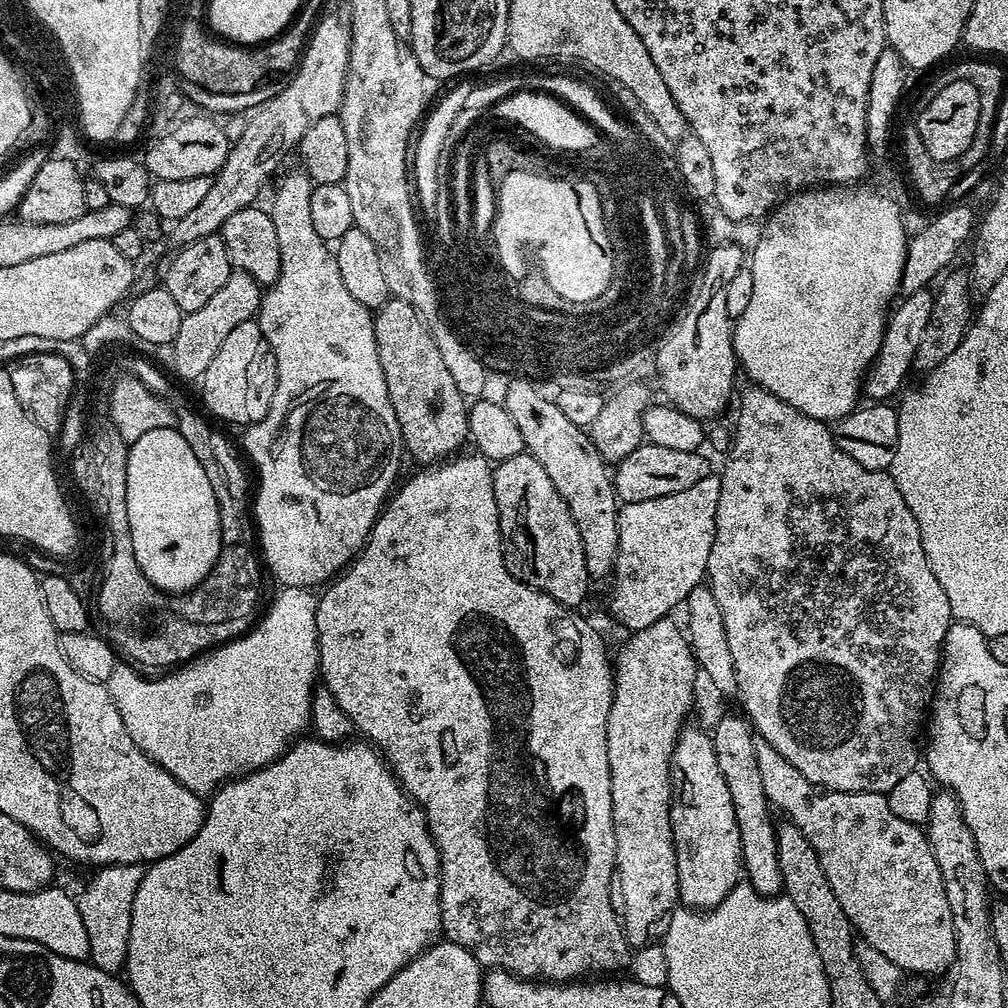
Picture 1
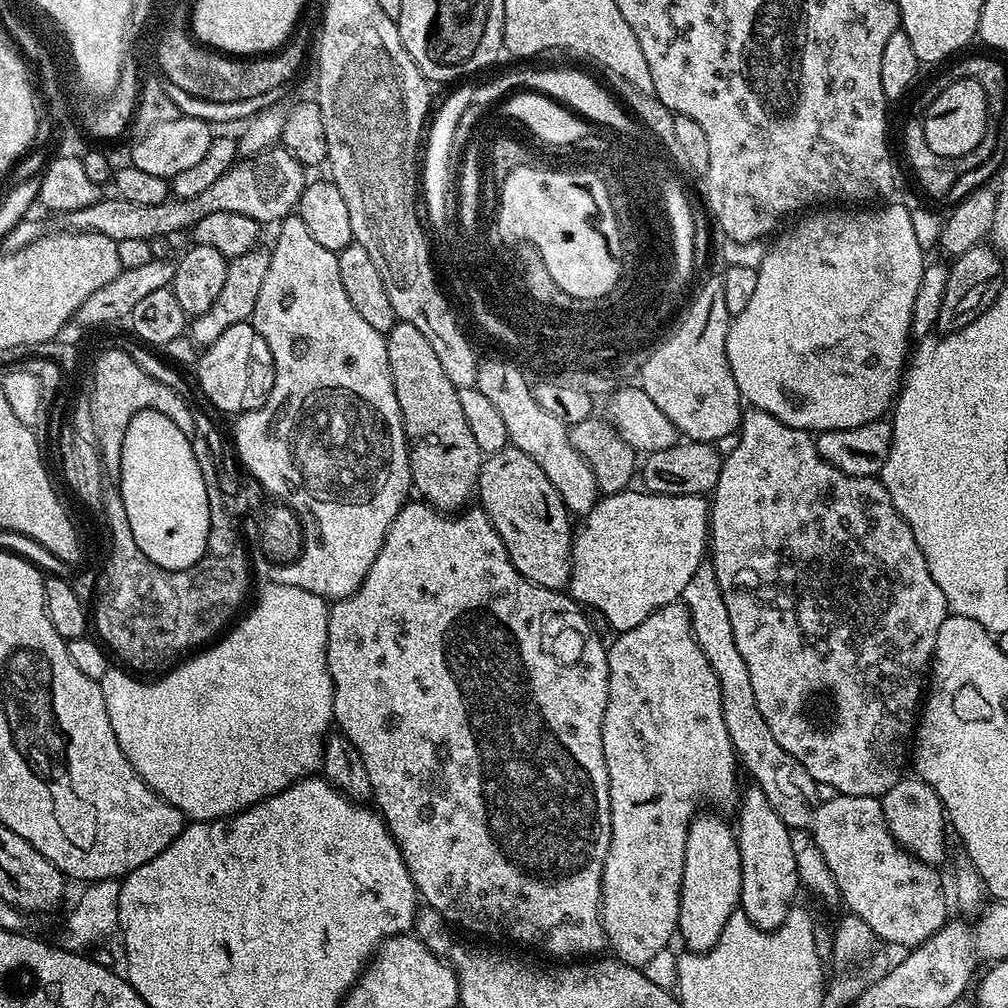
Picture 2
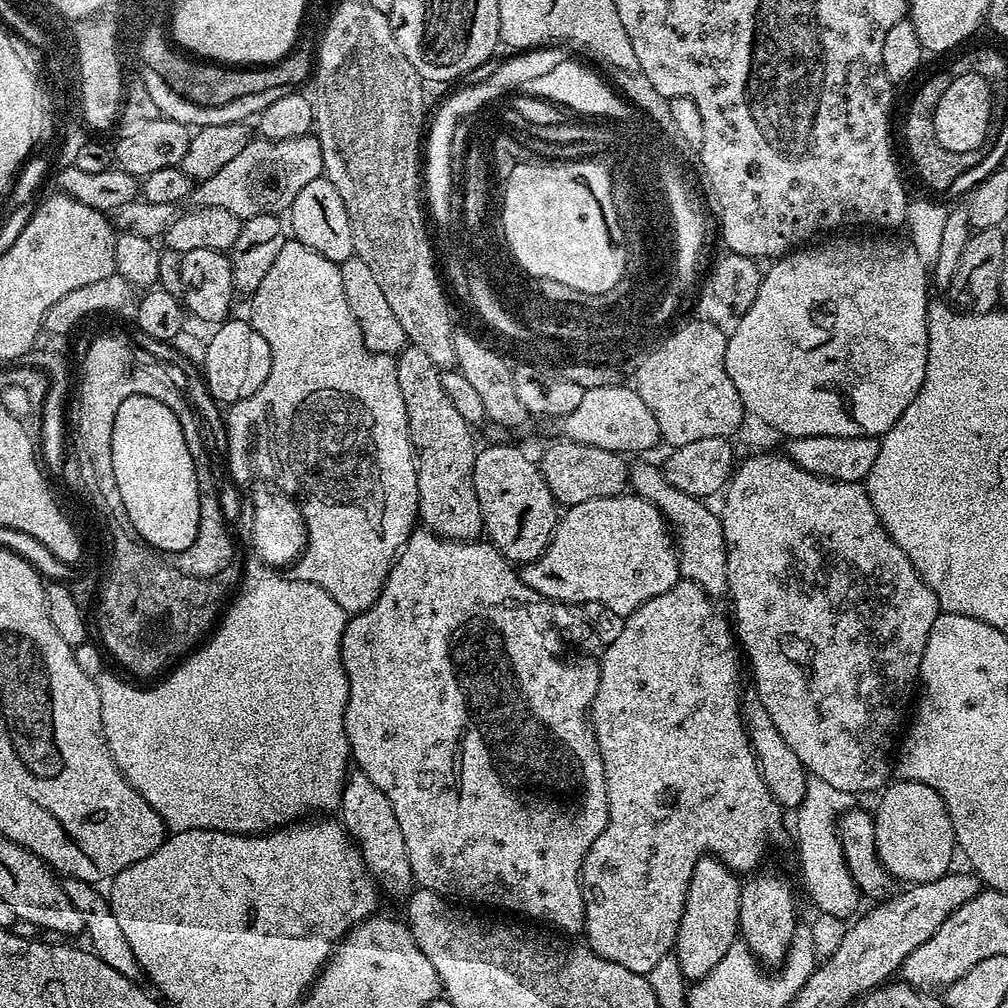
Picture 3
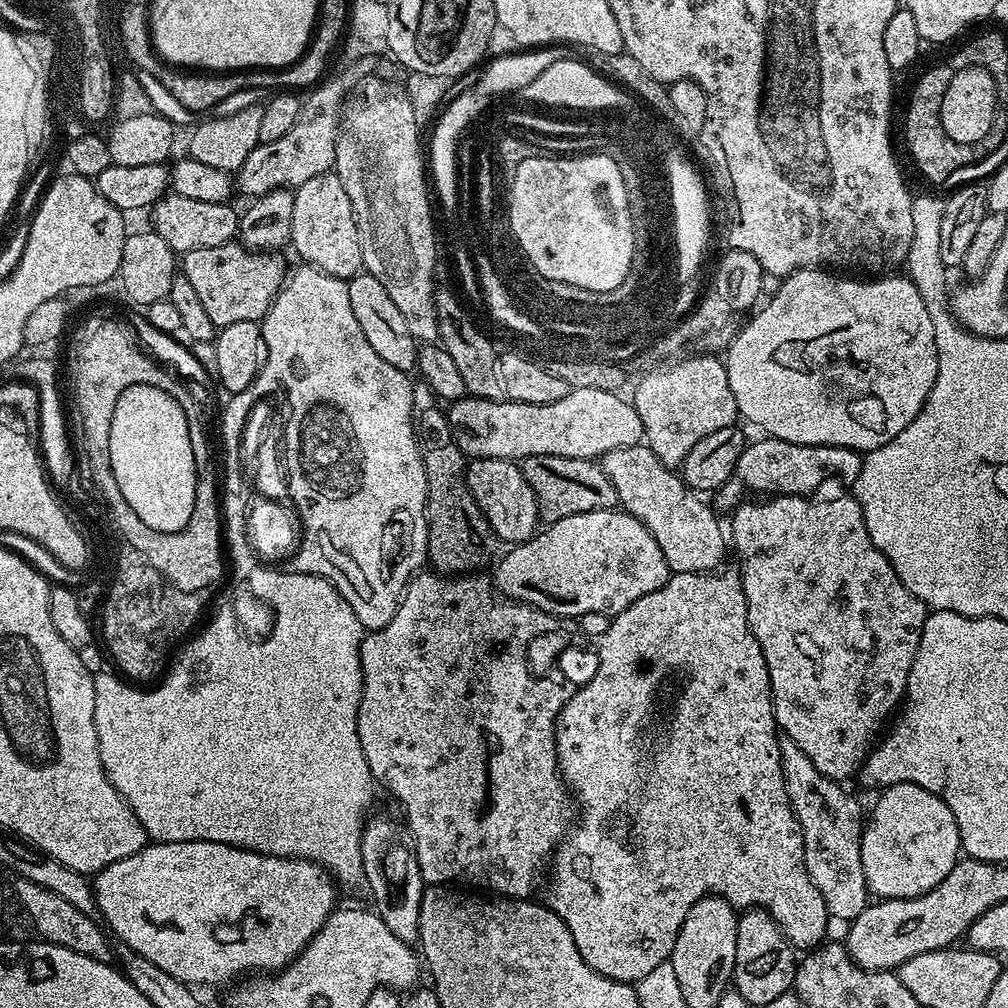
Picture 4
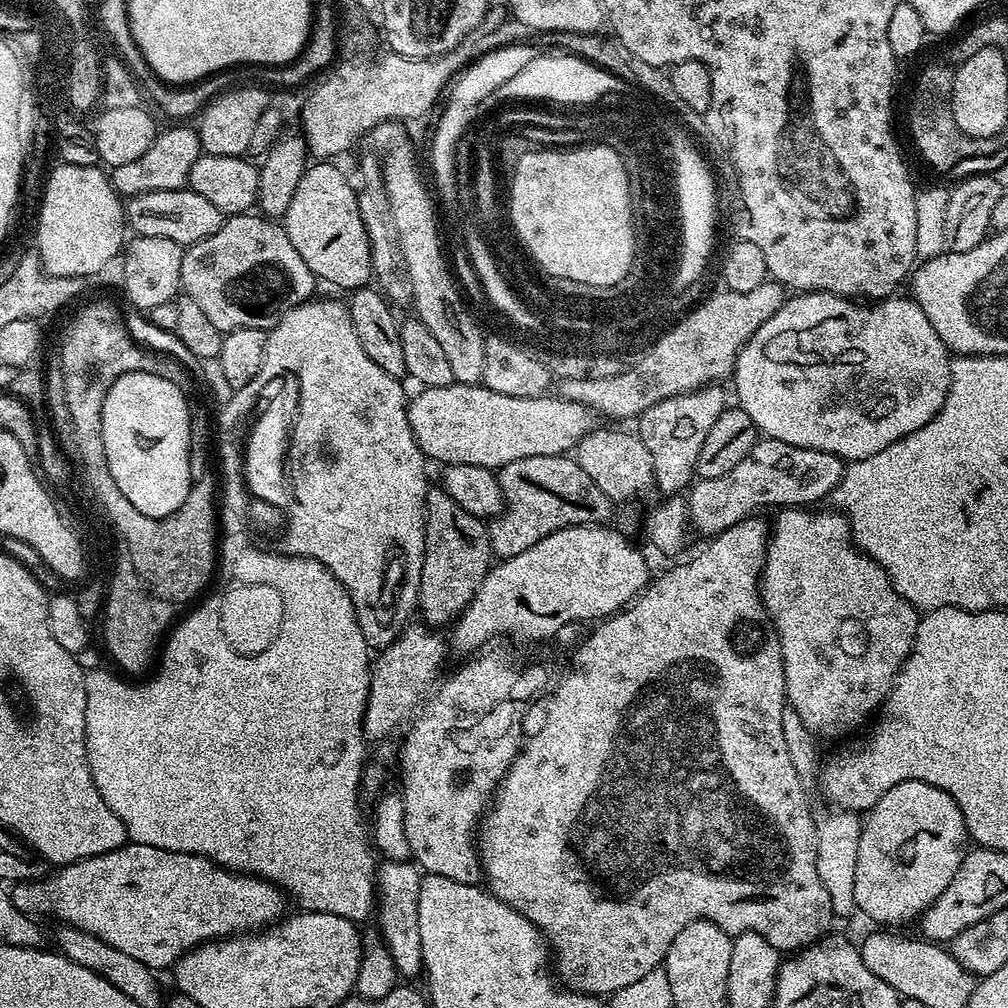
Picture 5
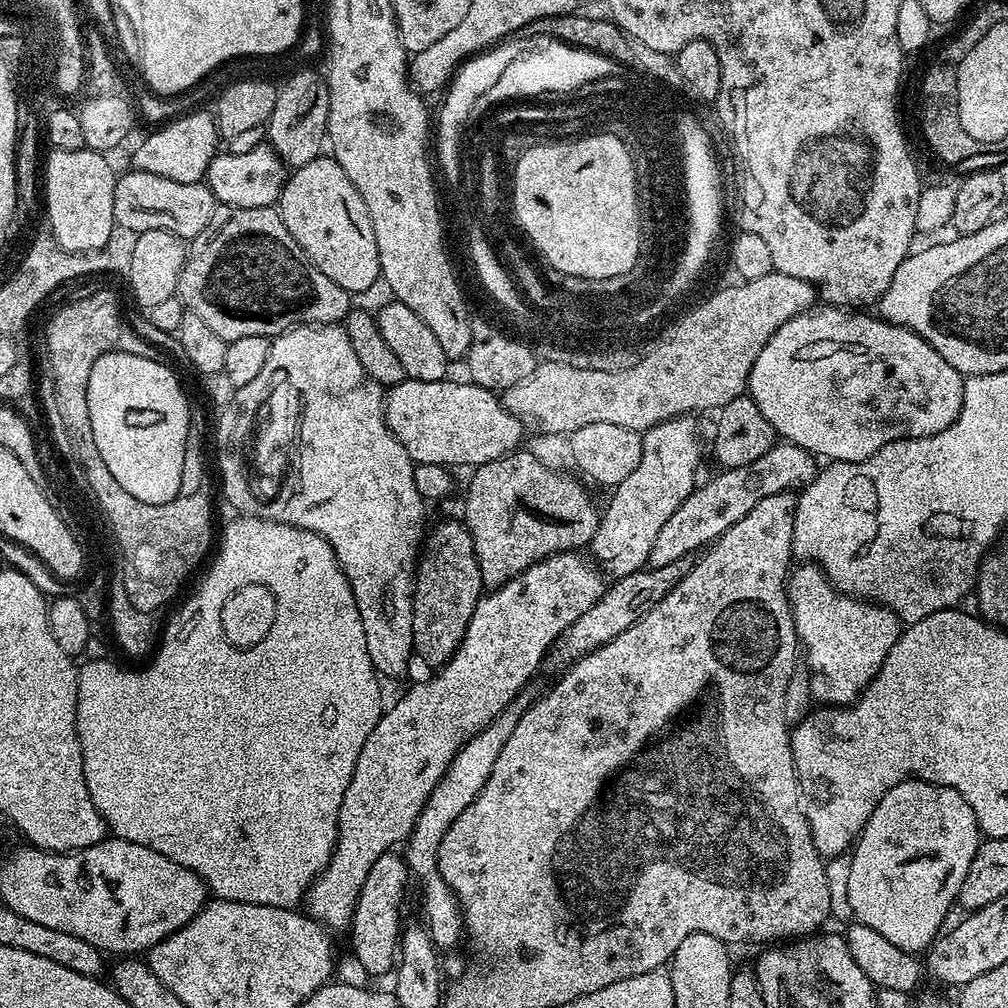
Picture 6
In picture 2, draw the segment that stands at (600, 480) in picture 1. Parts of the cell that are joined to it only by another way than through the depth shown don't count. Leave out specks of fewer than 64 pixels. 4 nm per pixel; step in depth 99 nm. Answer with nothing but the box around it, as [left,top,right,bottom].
[475,358,602,518]

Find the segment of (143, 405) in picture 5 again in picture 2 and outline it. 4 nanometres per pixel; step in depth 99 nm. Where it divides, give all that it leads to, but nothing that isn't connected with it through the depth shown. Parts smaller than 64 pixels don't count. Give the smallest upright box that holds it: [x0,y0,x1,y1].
[118,409,210,572]

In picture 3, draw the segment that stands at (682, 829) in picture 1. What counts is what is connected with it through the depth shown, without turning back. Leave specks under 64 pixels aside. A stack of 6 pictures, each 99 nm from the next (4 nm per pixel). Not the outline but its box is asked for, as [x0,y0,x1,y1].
[674,857,741,982]

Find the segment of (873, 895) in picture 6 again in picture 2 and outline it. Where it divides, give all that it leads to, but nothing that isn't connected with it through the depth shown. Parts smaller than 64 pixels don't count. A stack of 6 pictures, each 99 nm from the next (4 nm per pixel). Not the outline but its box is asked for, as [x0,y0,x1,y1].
[882,778,946,866]

